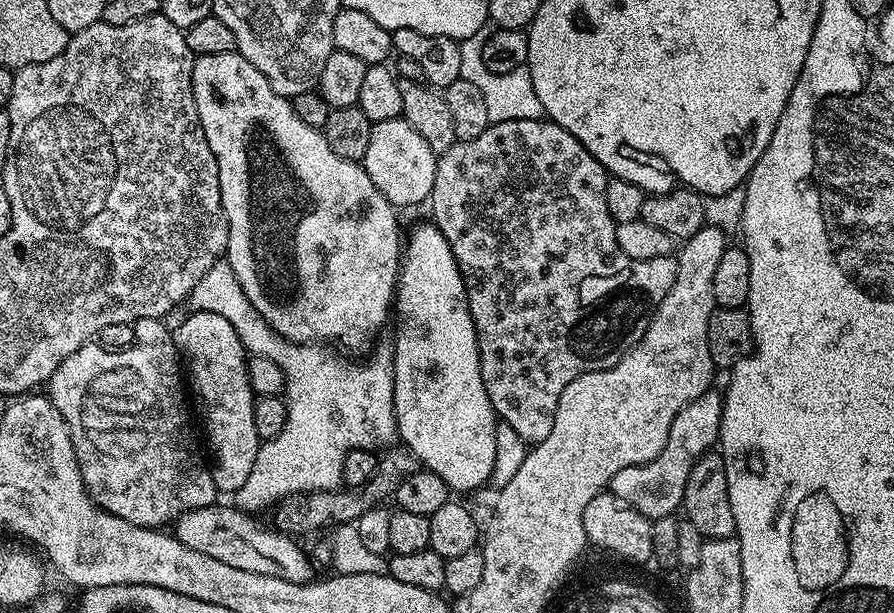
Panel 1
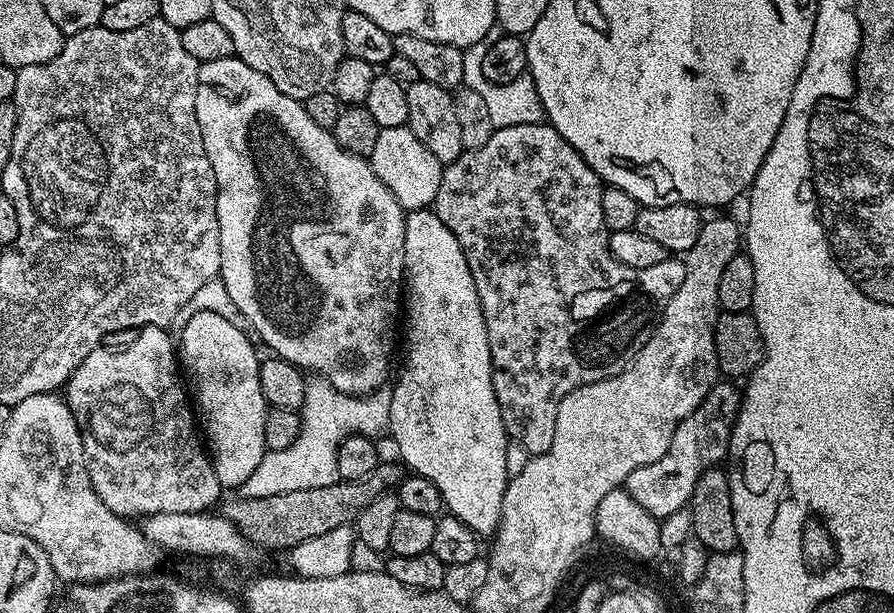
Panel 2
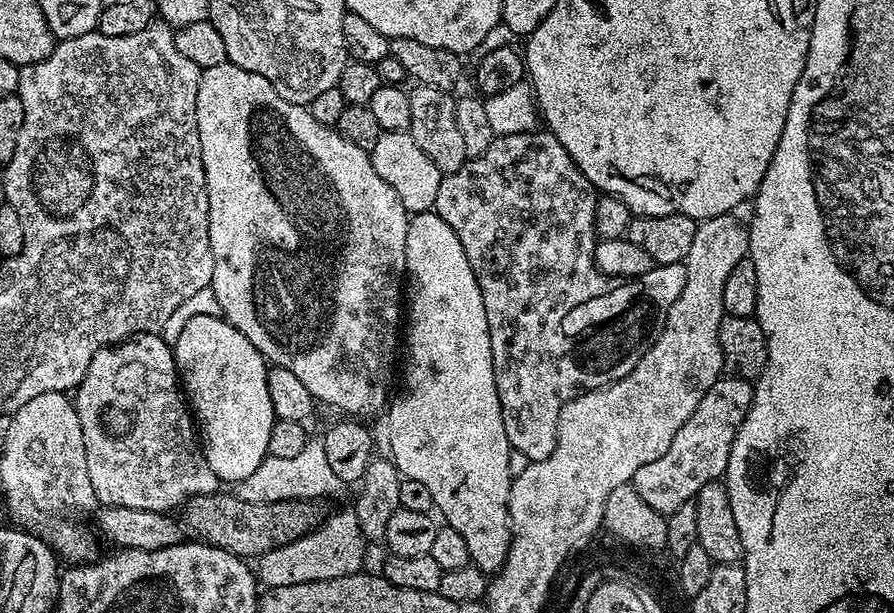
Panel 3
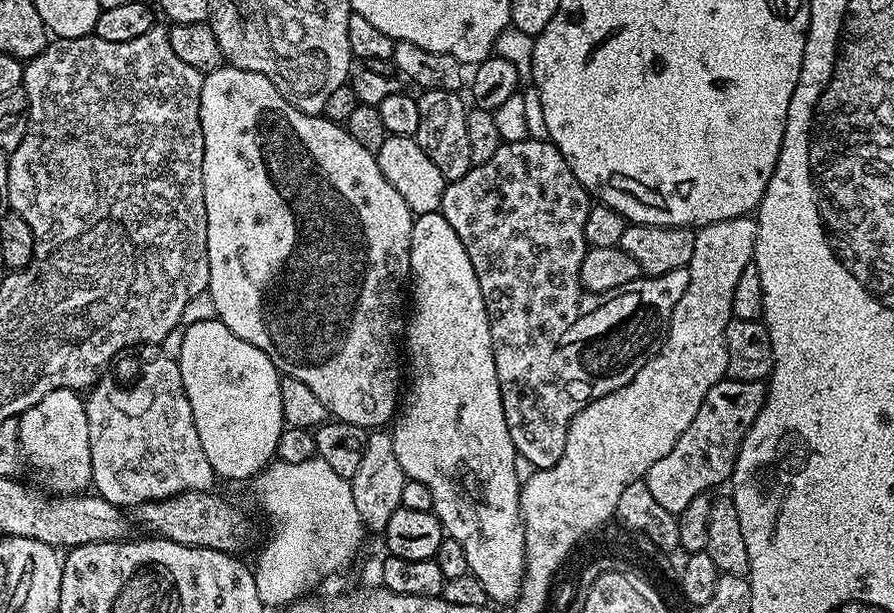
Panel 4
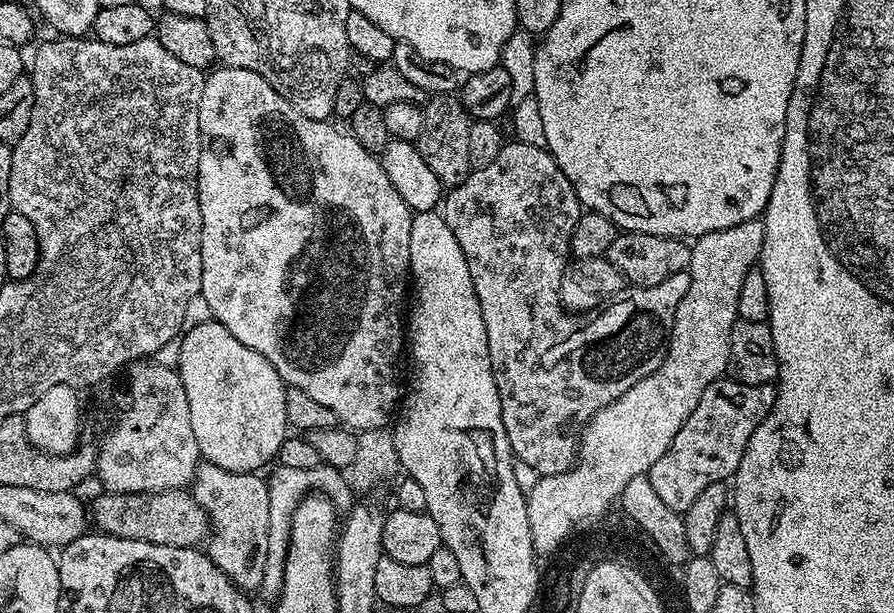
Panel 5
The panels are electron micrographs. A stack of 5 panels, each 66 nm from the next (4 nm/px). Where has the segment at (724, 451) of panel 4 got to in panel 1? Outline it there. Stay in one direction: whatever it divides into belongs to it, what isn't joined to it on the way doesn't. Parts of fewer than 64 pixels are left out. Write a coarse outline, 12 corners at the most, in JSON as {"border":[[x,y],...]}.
{"border":[[704,392],[670,422],[650,462],[610,491],[646,519],[684,503],[690,470],[720,439],[724,397]]}

